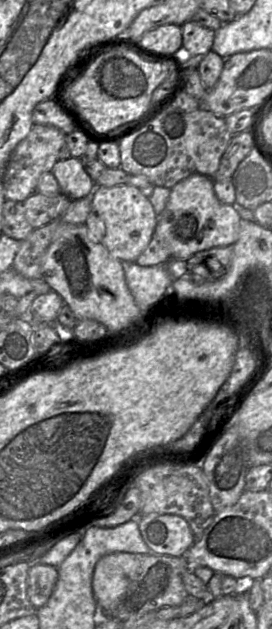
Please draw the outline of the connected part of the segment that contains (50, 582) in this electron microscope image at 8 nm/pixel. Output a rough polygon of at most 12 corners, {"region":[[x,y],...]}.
{"region":[[31,565],[27,596],[39,609],[58,581],[57,568]]}

